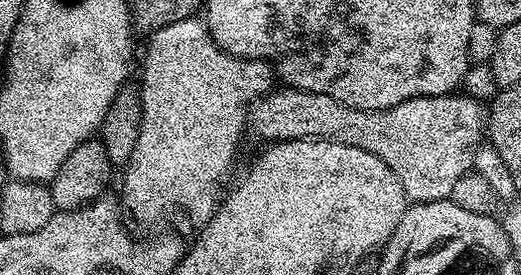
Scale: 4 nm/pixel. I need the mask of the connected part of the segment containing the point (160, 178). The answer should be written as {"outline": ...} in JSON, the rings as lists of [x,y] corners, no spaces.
{"outline":[[[192,17],[185,21],[173,21],[173,25],[165,25],[161,29],[150,32],[147,43],[147,56],[143,59],[143,116],[141,117],[141,137],[137,137],[137,145],[133,145],[133,157],[122,168],[123,171],[123,199],[121,207],[135,223],[159,223],[162,219],[184,219],[192,223],[195,229],[202,228],[215,215],[224,198],[223,186],[231,179],[231,170],[235,167],[235,158],[239,155],[239,142],[243,139],[243,130],[246,132],[249,127],[249,108],[256,101],[263,98],[272,90],[273,68],[271,64],[263,62],[262,59],[238,59],[223,51],[213,41],[211,32],[202,18]]]}

